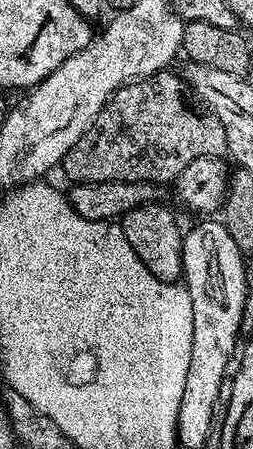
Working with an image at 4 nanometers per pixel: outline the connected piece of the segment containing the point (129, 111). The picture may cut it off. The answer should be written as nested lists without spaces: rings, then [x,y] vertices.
[[[162,70],[127,83],[108,100],[92,127],[61,162],[61,170],[72,179],[72,184],[105,181],[170,184],[197,157],[228,154],[225,125],[215,115],[204,113],[198,106],[191,107],[189,88],[182,74],[174,75],[172,71]]]

